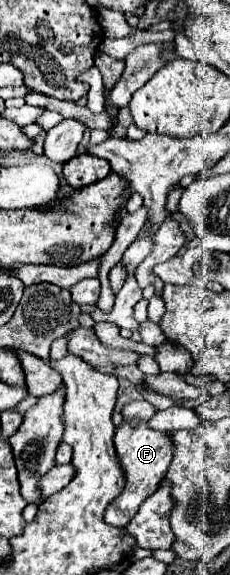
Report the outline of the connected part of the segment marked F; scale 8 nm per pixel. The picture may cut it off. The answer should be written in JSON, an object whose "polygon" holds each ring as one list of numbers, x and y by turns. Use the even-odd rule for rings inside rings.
{"polygon":[[131,401,125,409,123,409,123,425,115,431,115,437,113,437,113,443,115,443,115,451,117,451,117,457,119,457,119,463,121,463,121,469,125,471,125,487,121,491,119,497,115,497,107,509,105,509,105,515,103,515,103,521,107,525,113,525,113,527,127,527,127,523,135,517,135,513,139,511,141,503,153,495,159,487,159,483,163,481,165,477,165,469,169,467,169,461,171,461,171,455,173,455,173,447,171,447,171,441,169,441,169,435,167,433,157,433,153,429,147,427,147,419,155,413,155,407,149,405,147,401],[133,417,139,417,141,423,139,427,129,427,127,419,133,419]]}

